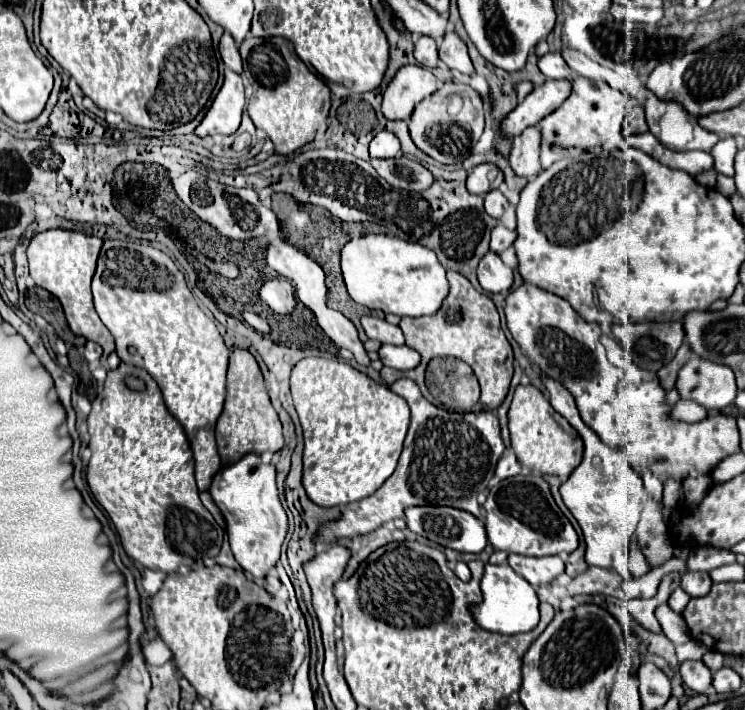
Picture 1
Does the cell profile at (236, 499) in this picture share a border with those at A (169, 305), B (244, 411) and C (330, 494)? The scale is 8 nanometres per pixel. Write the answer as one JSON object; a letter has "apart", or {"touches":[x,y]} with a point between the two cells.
{"A":{"touches":[212,479]},"B":{"touches":[242,456]},"C":"apart"}

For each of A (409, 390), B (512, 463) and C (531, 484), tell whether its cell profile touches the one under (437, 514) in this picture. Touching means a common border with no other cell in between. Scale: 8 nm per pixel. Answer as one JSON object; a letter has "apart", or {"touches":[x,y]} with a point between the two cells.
{"A":{"touches":[441,505]},"B":"apart","C":{"touches":[486,534]}}

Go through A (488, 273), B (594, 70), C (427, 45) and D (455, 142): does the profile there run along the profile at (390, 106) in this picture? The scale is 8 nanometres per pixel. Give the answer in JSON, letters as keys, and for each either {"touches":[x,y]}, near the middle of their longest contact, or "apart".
{"A":"apart","B":"apart","C":{"touches":[425,66]},"D":{"touches":[420,101]}}

